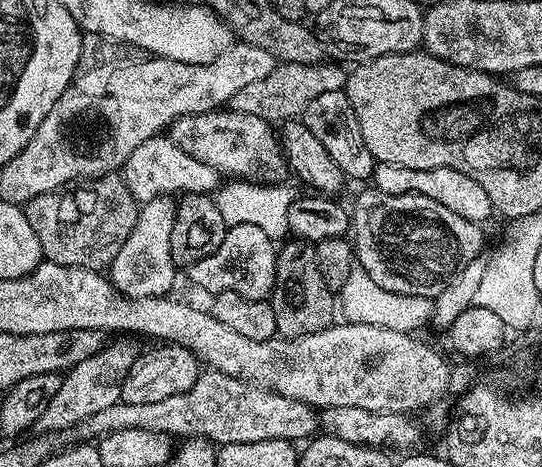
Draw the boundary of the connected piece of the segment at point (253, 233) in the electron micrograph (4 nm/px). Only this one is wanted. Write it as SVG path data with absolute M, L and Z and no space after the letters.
M252 223L231 225L224 235L224 243L212 251L212 255L204 255L200 263L189 266L190 281L207 295L236 291L236 295L244 295L244 299L265 301L274 290L276 279L276 259L278 249L276 243L260 227L252 227Z

